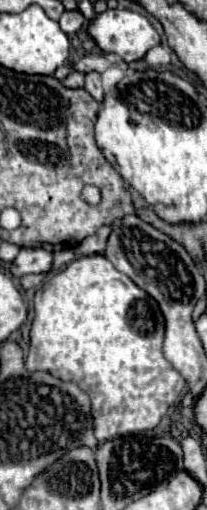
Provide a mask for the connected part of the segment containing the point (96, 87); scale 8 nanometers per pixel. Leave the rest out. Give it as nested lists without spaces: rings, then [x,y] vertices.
[[[88,71],[86,73],[86,85],[84,89],[96,99],[96,101],[102,101],[104,97],[104,91],[102,91],[102,77],[98,71]]]

